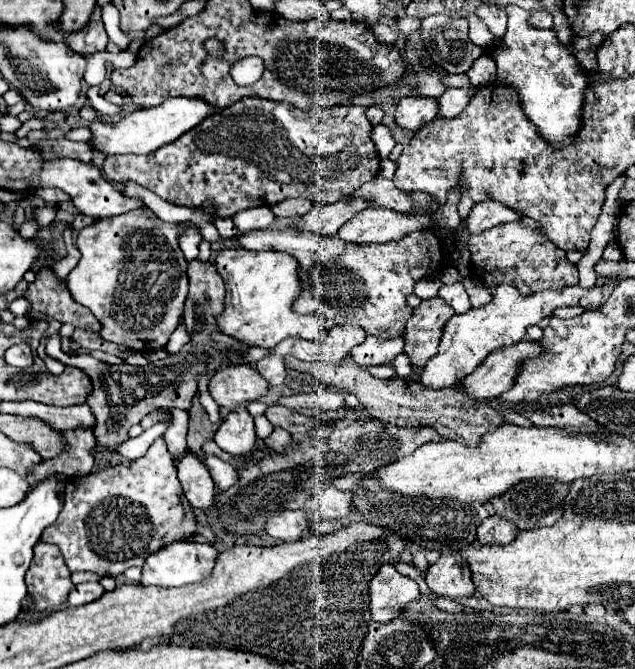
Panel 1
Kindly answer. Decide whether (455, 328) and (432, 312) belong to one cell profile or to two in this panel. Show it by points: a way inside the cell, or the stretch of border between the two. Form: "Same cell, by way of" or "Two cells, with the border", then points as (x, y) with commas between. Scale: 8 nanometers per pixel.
Two cells, with the border (422, 370), (424, 368), (424, 365), (434, 355), (436, 355), (441, 336), (443, 335), (444, 327), (446, 326), (446, 323), (455, 314)

